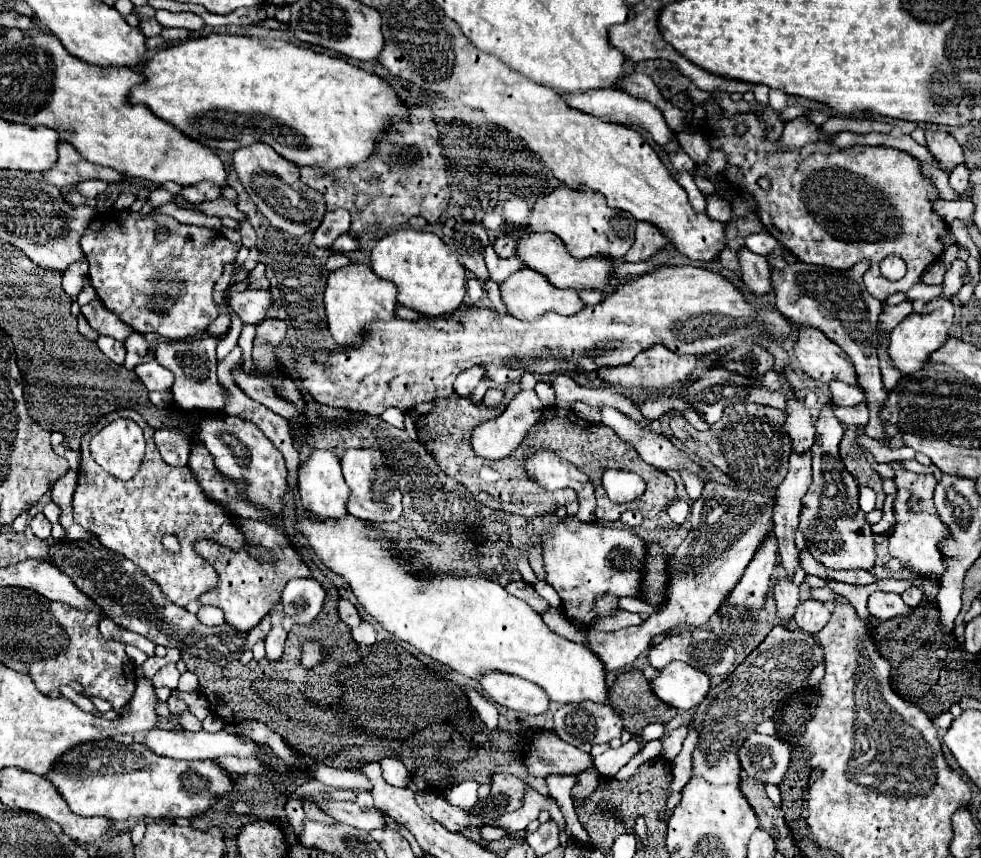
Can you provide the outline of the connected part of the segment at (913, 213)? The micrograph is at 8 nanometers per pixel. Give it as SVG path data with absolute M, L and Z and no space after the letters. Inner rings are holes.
M708 98L704 104L706 118L718 116L718 126L710 128L710 148L726 152L726 178L734 182L738 188L742 188L742 194L748 194L756 200L756 214L764 228L792 254L798 256L798 260L806 264L816 264L824 268L834 270L850 270L856 262L862 258L868 258L872 264L864 272L864 284L866 290L884 302L894 292L908 292L922 276L928 264L938 260L942 244L940 234L946 232L946 222L932 210L932 202L938 200L938 192L932 188L932 184L920 174L920 162L910 156L908 152L886 148L886 146L852 146L846 150L828 146L824 142L808 144L804 148L784 148L780 140L768 140L768 132L764 122L754 114L734 114L732 118L726 118L722 114L720 104L714 98ZM744 122L748 126L748 132L744 136L736 136L734 128L736 124ZM760 176L770 178L770 188L762 190L756 180ZM896 254L902 256L908 272L902 280L888 280L880 274L880 260Z

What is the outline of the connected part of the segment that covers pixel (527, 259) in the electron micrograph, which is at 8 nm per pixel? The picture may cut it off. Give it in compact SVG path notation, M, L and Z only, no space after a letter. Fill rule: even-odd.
M528 234L516 240L514 254L520 258L520 262L526 268L540 272L556 288L572 288L576 292L584 288L600 288L606 294L606 292L612 292L612 286L616 284L610 278L610 268L614 264L612 260L572 260L572 256L564 252L562 240L552 234Z

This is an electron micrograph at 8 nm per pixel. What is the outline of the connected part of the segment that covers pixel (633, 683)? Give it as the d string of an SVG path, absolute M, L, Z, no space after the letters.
M636 668L614 680L608 690L608 702L628 720L628 732L632 736L640 736L642 728L648 724L666 722L676 716L676 708L652 696L650 682Z

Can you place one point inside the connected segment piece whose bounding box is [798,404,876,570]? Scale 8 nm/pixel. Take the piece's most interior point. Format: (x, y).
(835, 529)

